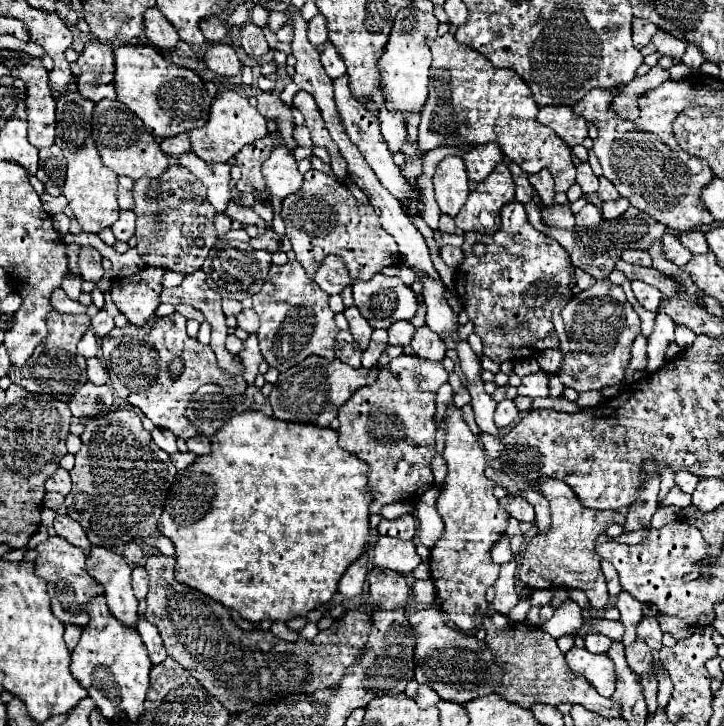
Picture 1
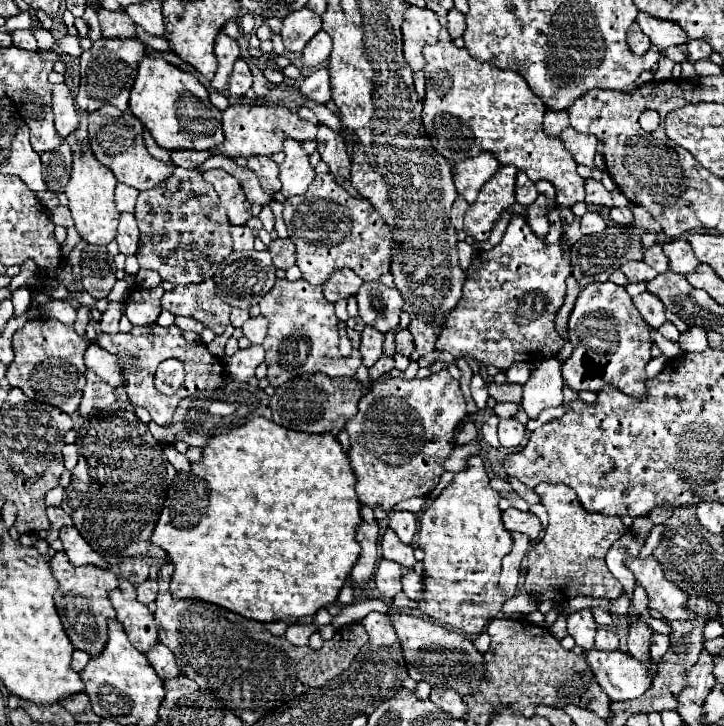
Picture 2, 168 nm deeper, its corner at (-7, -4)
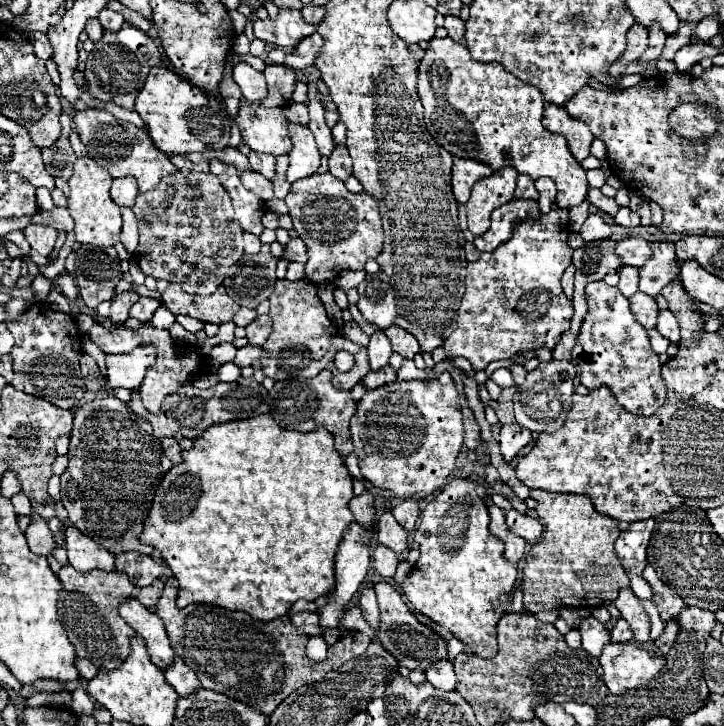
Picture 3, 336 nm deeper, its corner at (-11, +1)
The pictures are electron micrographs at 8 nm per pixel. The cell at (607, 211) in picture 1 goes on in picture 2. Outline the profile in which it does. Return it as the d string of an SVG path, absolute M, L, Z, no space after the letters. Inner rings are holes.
M611 207L611 219L617 223L617 225L629 225L633 221L633 213L627 209L627 207Z

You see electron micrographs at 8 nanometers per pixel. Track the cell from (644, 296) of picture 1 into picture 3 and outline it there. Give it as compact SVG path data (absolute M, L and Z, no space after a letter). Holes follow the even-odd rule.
M637 292L629 298L631 302L631 312L635 316L635 320L639 320L639 324L643 324L643 328L655 328L655 320L657 320L657 304L651 296Z

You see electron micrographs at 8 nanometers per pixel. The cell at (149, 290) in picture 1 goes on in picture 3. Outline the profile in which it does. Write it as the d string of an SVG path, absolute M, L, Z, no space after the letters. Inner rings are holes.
M141 296L141 298L133 304L133 308L131 308L131 316L137 318L139 322L147 322L147 320L151 320L153 312L155 312L159 306L161 306L159 300L155 300L155 298L143 298L143 296Z

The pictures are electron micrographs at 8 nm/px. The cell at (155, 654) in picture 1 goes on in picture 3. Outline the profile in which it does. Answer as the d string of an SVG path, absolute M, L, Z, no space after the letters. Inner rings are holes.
M175 658L171 668L165 670L165 678L177 690L179 696L189 696L191 692L197 692L201 688L199 678L195 676L195 672L179 658Z

